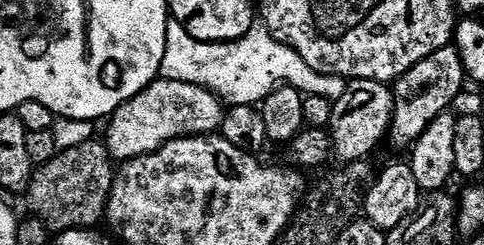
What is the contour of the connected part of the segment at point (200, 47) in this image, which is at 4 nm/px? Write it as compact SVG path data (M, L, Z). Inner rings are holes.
M172 19L166 32L161 76L168 81L203 85L227 106L257 106L273 89L283 85L291 85L303 95L320 95L335 102L344 88L343 78L312 71L295 49L277 41L261 23L255 23L238 41L197 41L180 22Z

